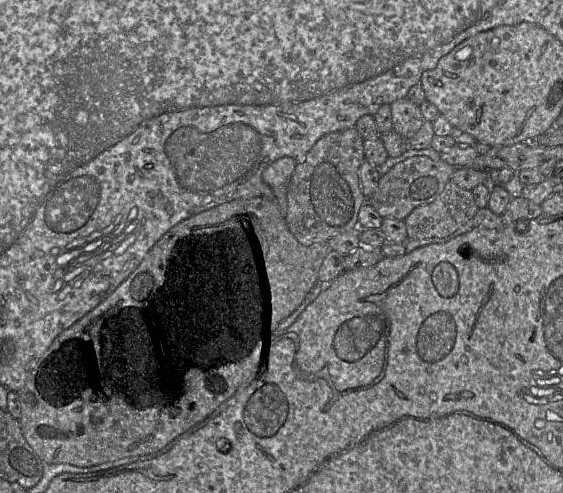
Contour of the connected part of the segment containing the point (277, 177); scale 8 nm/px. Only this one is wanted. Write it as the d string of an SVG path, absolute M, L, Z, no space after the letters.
M283 157L271 163L262 173L262 179L272 190L283 213L288 183L298 162L292 157Z

